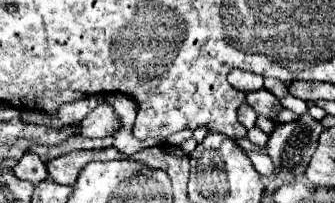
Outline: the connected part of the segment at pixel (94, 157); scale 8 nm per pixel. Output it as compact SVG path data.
M108 147L108 149L94 149L94 151L74 151L68 155L62 155L50 163L46 163L48 167L48 175L50 179L54 179L60 185L74 185L76 177L80 173L80 169L84 169L84 165L92 163L92 161L110 161L110 159L124 159L126 155L122 155L118 149Z

